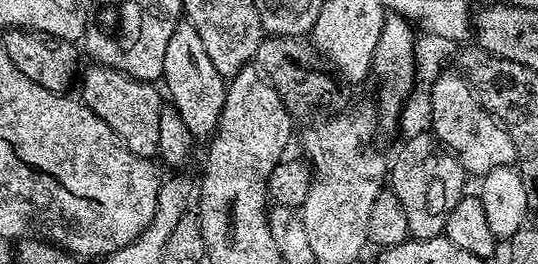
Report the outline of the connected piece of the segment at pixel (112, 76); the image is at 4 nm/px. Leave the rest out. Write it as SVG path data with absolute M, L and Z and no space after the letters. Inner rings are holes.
M92 64L89 67L85 74L83 71L78 82L79 101L90 107L94 116L101 118L119 136L122 144L130 148L130 152L134 152L140 158L155 159L158 155L158 116L162 105L161 91L159 89L156 91L157 87L153 83L140 82L137 78L119 74L117 70L109 66Z

